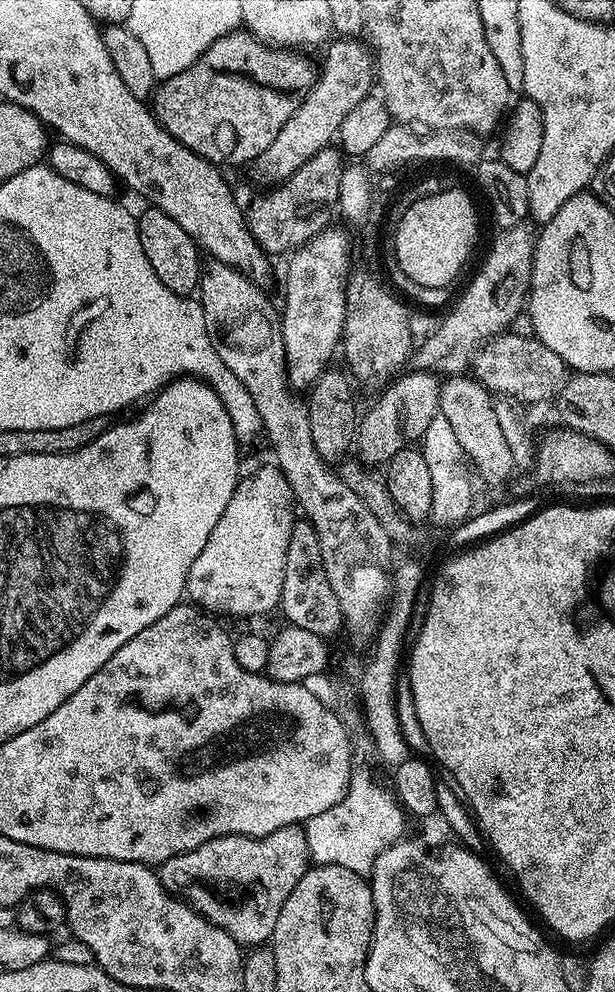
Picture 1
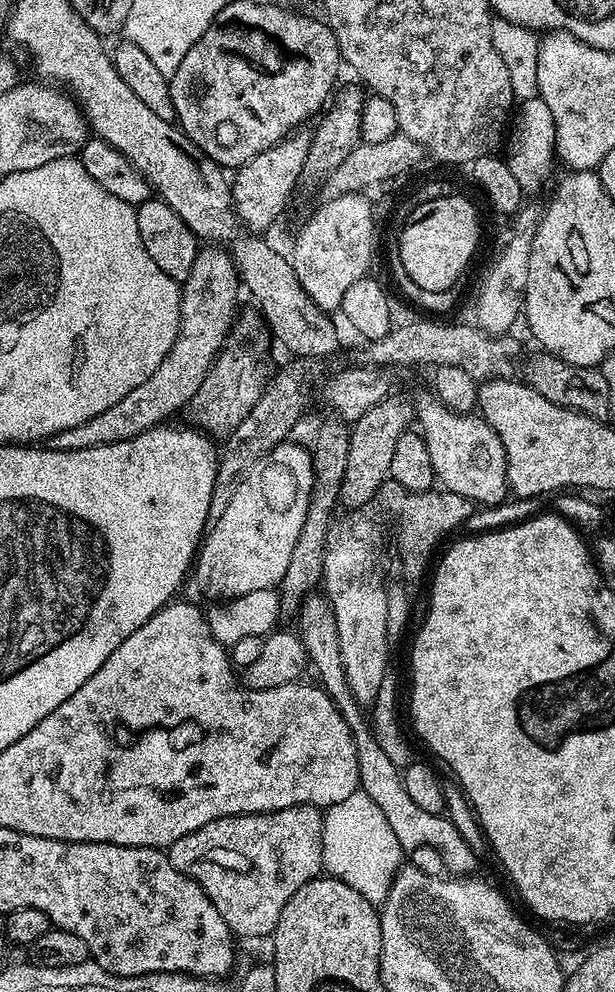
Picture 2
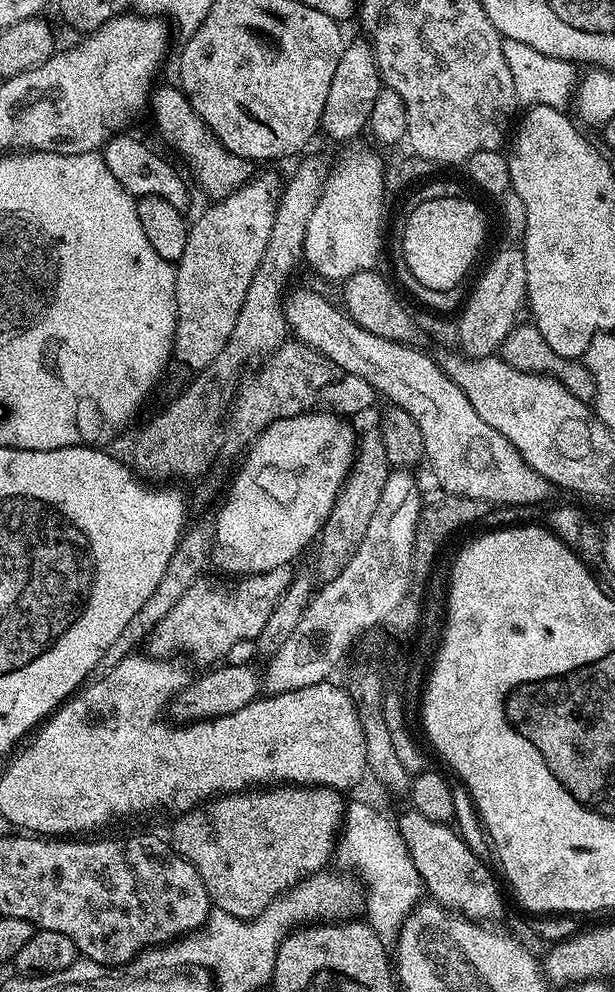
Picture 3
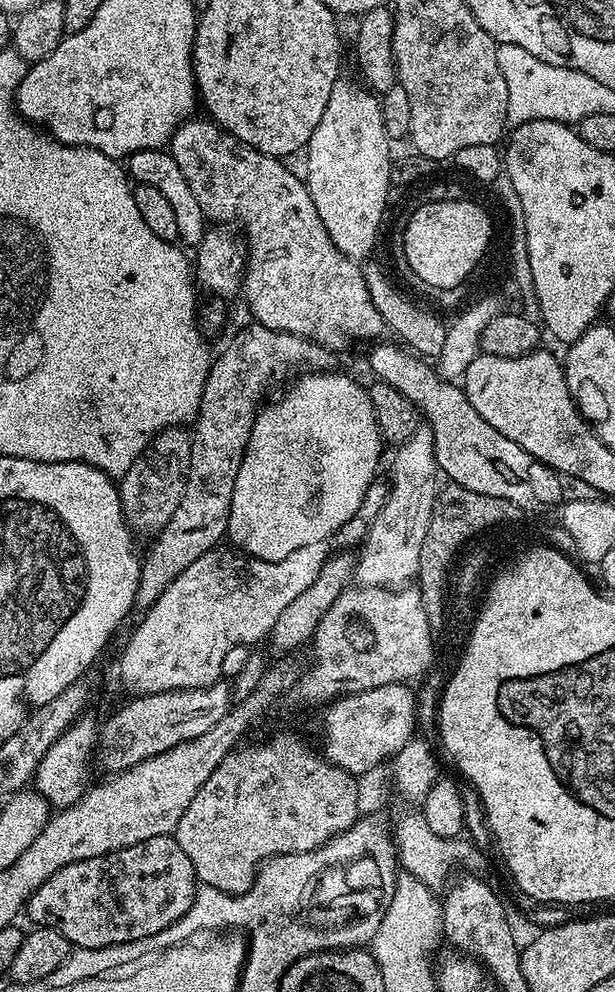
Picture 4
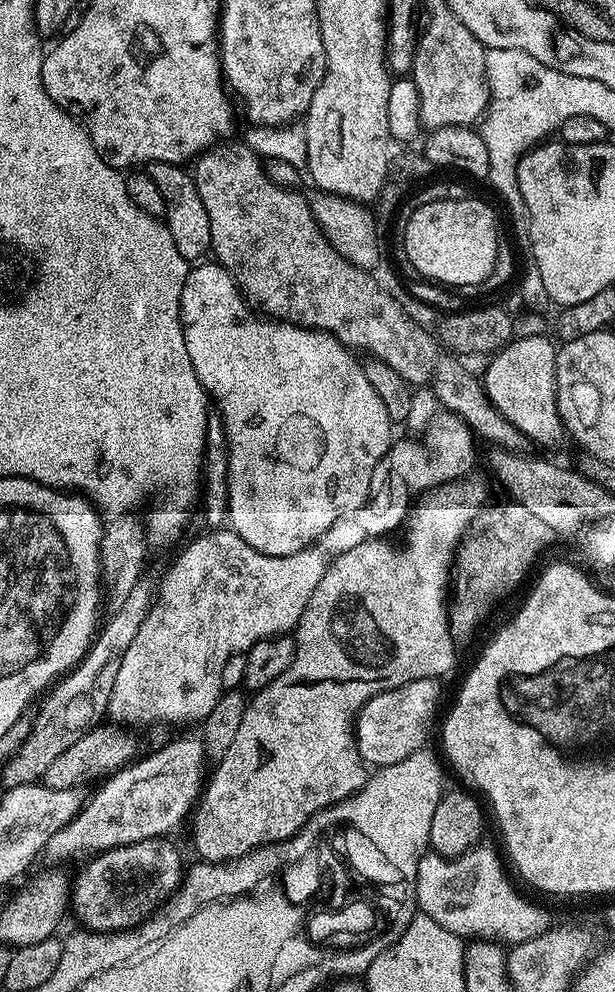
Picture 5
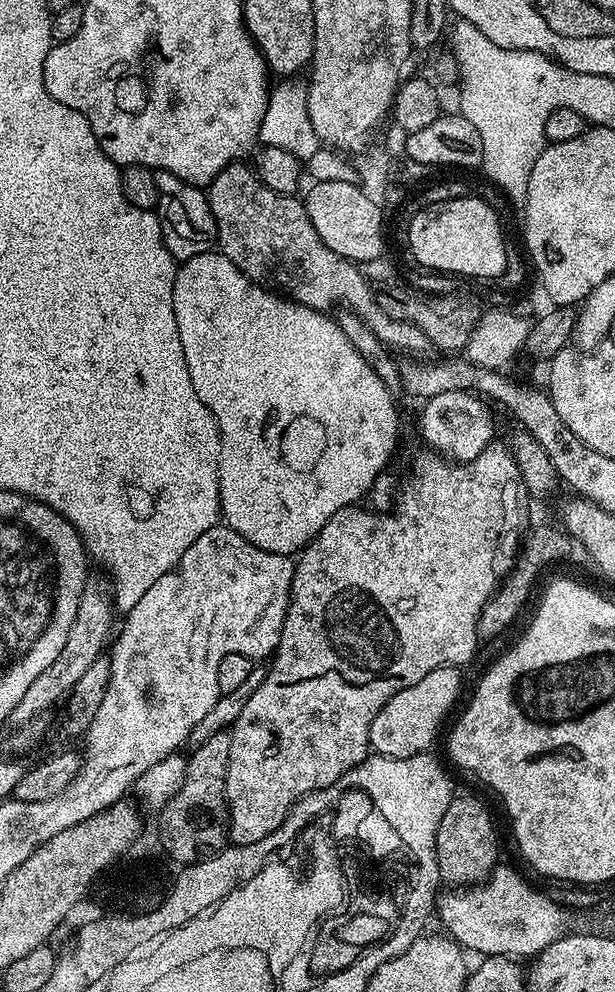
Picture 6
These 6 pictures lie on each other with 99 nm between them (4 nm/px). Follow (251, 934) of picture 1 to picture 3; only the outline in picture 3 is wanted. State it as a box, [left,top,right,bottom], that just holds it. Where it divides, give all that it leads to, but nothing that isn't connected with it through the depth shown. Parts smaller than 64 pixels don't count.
[170,786,346,920]

